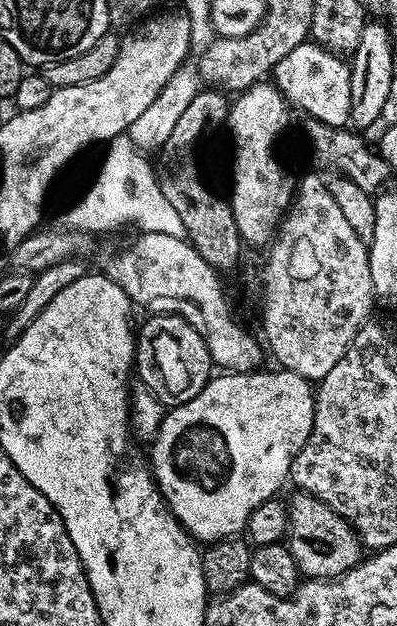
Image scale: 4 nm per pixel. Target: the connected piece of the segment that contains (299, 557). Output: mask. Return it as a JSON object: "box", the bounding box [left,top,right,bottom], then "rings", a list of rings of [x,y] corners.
{"box":[285,492,365,579],"rings":[[[295,492],[287,502],[287,532],[285,545],[293,560],[299,566],[304,579],[339,579],[346,570],[359,565],[365,554],[365,547],[354,528],[345,521],[329,504],[317,500],[311,494]]]}

